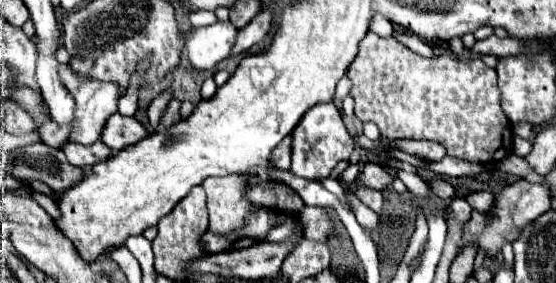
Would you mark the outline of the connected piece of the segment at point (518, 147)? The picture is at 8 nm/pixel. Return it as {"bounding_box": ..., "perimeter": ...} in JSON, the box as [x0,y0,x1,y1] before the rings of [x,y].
{"bounding_box":[512,135,533,157],"perimeter":[[[516,135],[513,136],[513,143],[512,143],[512,153],[519,156],[525,157],[528,155],[533,148],[533,144],[525,139],[522,139]]]}

